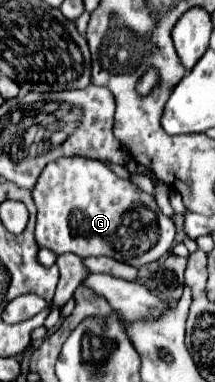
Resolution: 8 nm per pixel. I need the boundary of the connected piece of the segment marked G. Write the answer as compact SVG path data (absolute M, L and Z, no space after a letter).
M59 157L43 169L31 195L37 207L35 241L57 255L75 253L81 259L105 255L141 267L161 259L175 239L175 225L161 213L155 197L151 197L151 205L145 205L149 195L129 179L119 179L103 161Z

